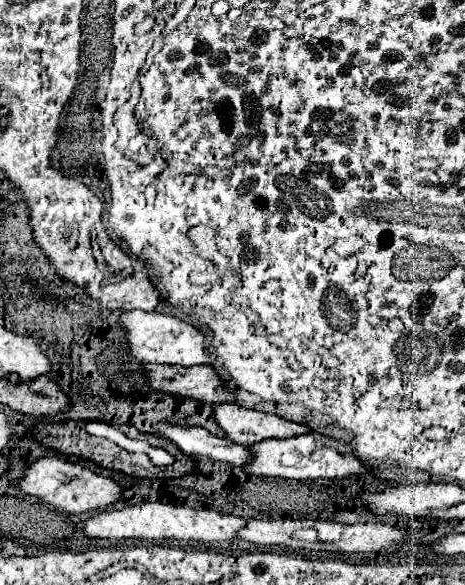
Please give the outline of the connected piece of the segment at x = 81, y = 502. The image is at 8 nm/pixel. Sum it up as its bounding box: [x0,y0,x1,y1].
[19,458,123,514]

